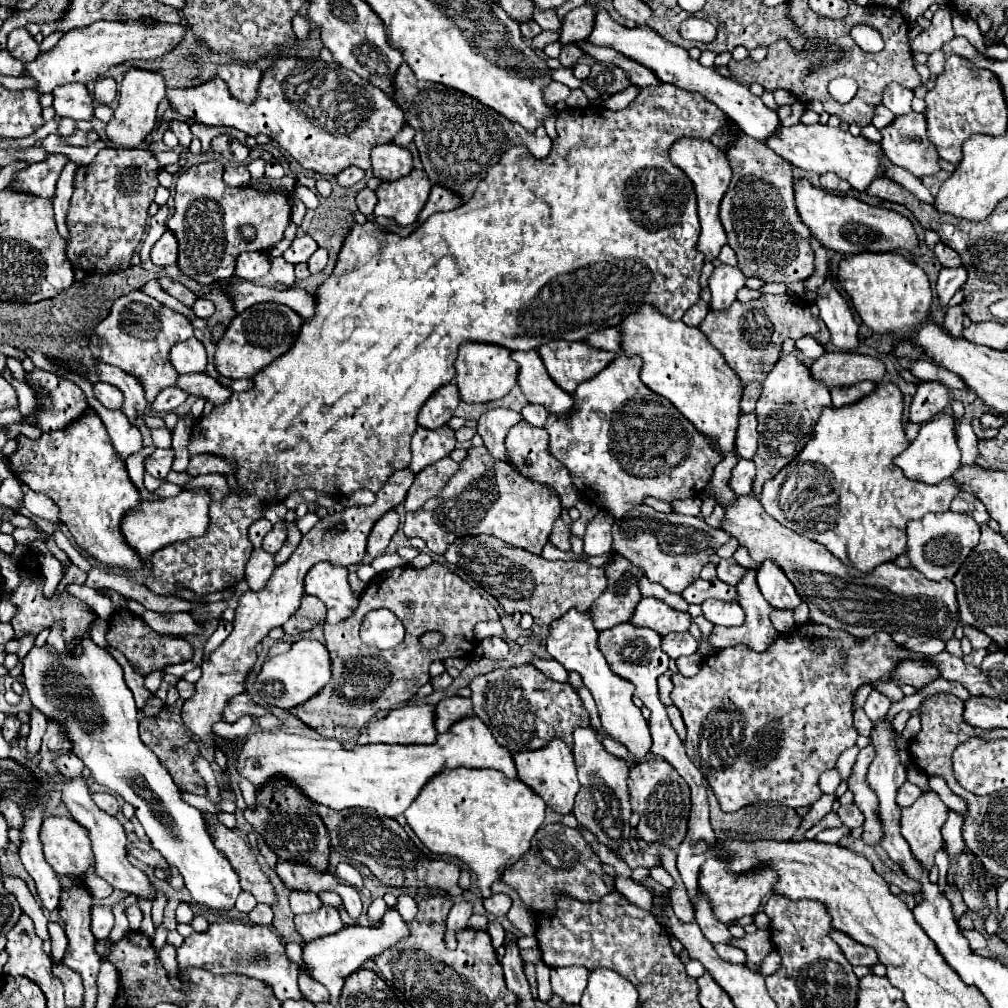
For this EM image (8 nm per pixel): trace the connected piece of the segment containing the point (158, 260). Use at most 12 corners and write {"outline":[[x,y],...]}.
{"outline":[[165,231],[151,249],[157,267],[175,265],[175,235]]}

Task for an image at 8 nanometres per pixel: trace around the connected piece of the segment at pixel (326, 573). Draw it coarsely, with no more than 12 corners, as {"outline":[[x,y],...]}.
{"outline":[[319,563],[305,577],[305,593],[327,607],[327,623],[353,615],[359,597],[347,569]]}

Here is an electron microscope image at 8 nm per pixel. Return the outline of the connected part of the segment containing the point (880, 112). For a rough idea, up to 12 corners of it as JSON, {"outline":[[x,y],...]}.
{"outline":[[883,105],[875,107],[873,125],[887,127],[895,115]]}

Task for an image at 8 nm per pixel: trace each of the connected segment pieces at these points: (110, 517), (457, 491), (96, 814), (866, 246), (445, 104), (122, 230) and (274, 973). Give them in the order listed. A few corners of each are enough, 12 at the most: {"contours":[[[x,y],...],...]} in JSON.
{"contours":[[[95,409],[9,465],[99,563],[135,571],[119,529],[141,495]],[[469,447],[403,533],[443,555],[495,535],[541,555],[561,515],[547,487]],[[83,777],[67,779],[61,799],[89,833],[95,873],[111,887],[157,890],[133,867],[123,825],[95,807]],[[795,179],[813,237],[841,255],[911,251],[913,225]],[[415,79],[395,95],[431,183],[471,199],[487,169],[551,139],[457,89]],[[105,147],[77,169],[67,257],[129,267],[159,185],[151,151]],[[209,923],[177,947],[179,969],[247,975],[283,1003],[305,999],[299,965],[263,925]]]}

